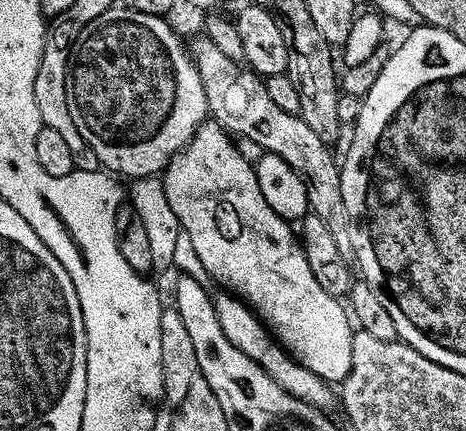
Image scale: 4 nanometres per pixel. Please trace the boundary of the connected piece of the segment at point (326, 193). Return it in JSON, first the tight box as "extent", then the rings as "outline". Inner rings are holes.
{"extent":[186,35,351,250],"outline":[[[199,35],[192,42],[189,40],[186,48],[196,65],[198,79],[202,81],[211,120],[229,134],[253,141],[257,150],[278,155],[290,168],[295,169],[307,184],[311,212],[317,213],[327,223],[340,249],[351,250],[350,222],[344,212],[340,186],[340,165],[337,158],[336,161],[332,158],[328,150],[331,148],[297,114],[287,113],[275,106],[270,95],[266,95],[263,80],[251,69],[226,58],[208,36]]]}

